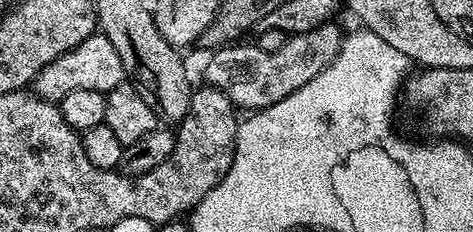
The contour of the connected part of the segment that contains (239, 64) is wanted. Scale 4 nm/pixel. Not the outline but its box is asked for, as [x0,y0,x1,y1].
[204,21,343,113]

